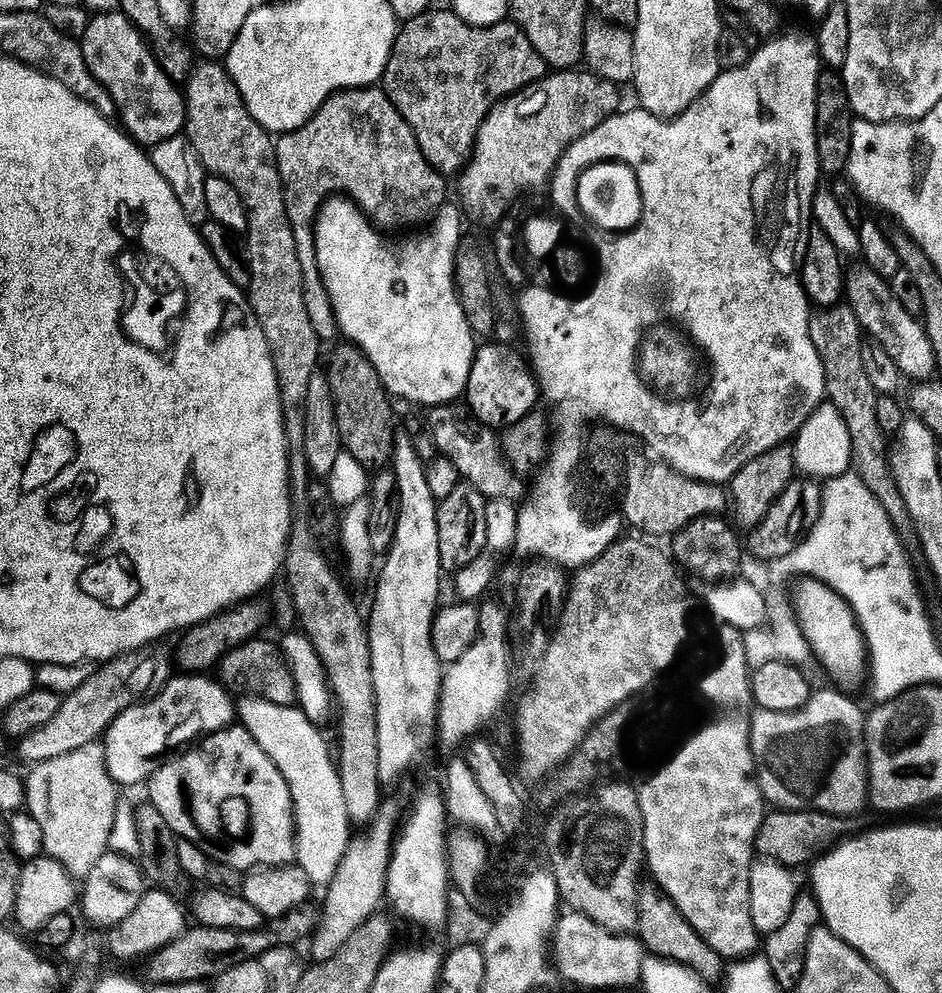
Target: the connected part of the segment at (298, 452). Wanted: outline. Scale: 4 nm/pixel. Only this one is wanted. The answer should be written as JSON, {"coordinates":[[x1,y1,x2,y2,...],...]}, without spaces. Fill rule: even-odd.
{"coordinates":[[208,58,203,62,197,63,193,67,188,79,183,81,182,95,184,97,184,127,182,129,183,135,188,137,188,144,194,150,194,154,200,160,201,166,204,167,205,173,224,178,226,182,230,182,230,186,234,186,234,190,238,190,238,194,244,203,246,210,246,218,248,219,248,226,246,229,246,237,248,236,248,248,246,244,246,272,248,280,248,288,246,284,246,295,252,313,256,316,256,321,260,323,260,328,264,332,264,337,268,339,268,348,272,352,272,361,274,362,274,370,276,371,276,381,280,387,280,402,284,410,284,436,288,440,288,491,296,488,296,500,300,500,300,496,306,495,310,492,310,473,308,470,308,463,306,462,306,418,304,417,304,400,308,396,308,385,313,383,314,376,312,371,316,368,316,359,320,356,320,347,322,341,319,336,314,334,314,326,310,326,310,314,306,314,306,302,304,301,304,283,302,282,302,266,298,262,298,254,296,253,296,243,294,242,294,234,290,226,290,218,286,214,286,202,284,201,284,191,282,190,282,178,278,174,278,166,276,165,276,145,273,137,270,135,267,128,262,127,256,119,250,114,250,110,244,104,242,94,238,90,238,86,234,82,234,78,228,72,227,67,223,63,217,62,215,59]]}

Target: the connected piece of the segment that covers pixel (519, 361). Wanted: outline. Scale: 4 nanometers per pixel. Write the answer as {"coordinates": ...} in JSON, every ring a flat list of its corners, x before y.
{"coordinates":[[481,343,472,356,466,389,467,407,471,415,493,429,500,430,518,422,537,407,538,385,529,361,504,344]]}

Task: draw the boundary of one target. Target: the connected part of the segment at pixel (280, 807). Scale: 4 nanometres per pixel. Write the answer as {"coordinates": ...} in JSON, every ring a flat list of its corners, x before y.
{"coordinates":[[233,722,227,728,220,728,188,746,181,756,174,756,157,763,156,769,148,777,146,800,157,808,166,825,179,839,193,840,215,863,217,860,232,868,278,868,295,861,296,815,292,809,290,786,266,750,258,746,243,724]]}

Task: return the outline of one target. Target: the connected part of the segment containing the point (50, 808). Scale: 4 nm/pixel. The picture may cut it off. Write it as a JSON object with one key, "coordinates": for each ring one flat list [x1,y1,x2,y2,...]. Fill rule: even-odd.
{"coordinates":[[103,743,78,746,78,750,70,750,70,754,58,754,58,758,37,760,31,765,24,782,24,808,38,822,42,829,44,852,53,856,73,878,82,878,102,858,102,854,109,851,108,839,110,826,114,826,114,810,118,799,118,785,112,781,104,765]]}

